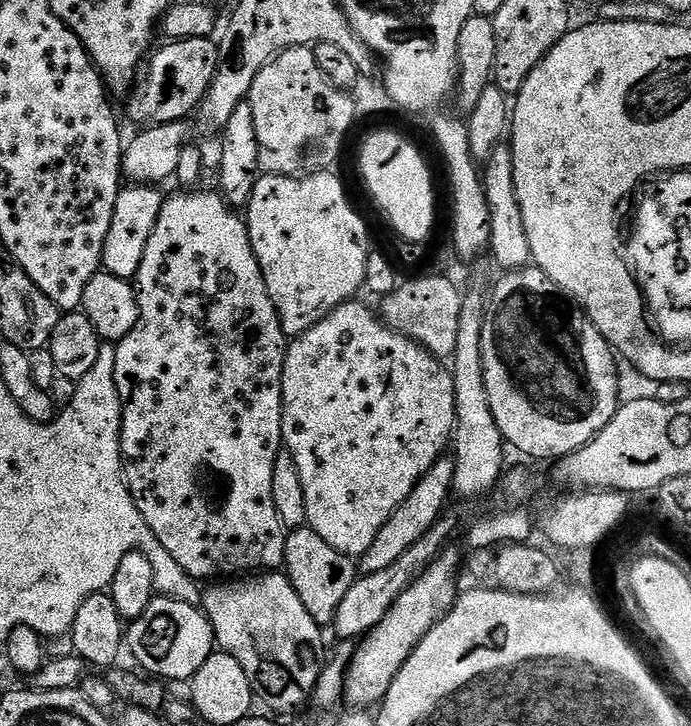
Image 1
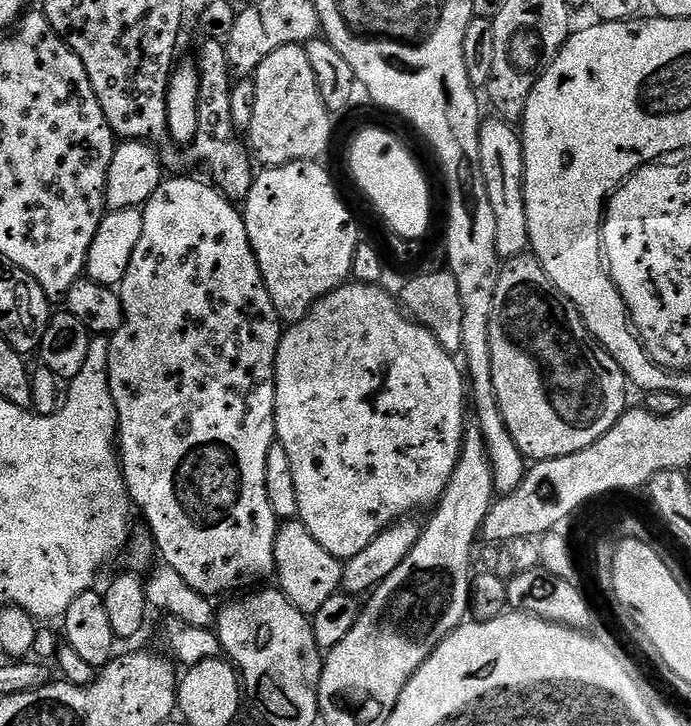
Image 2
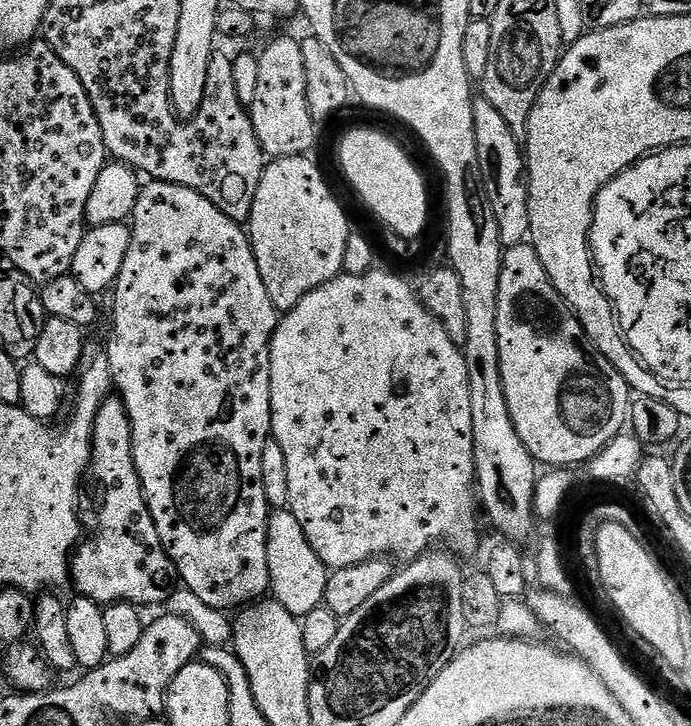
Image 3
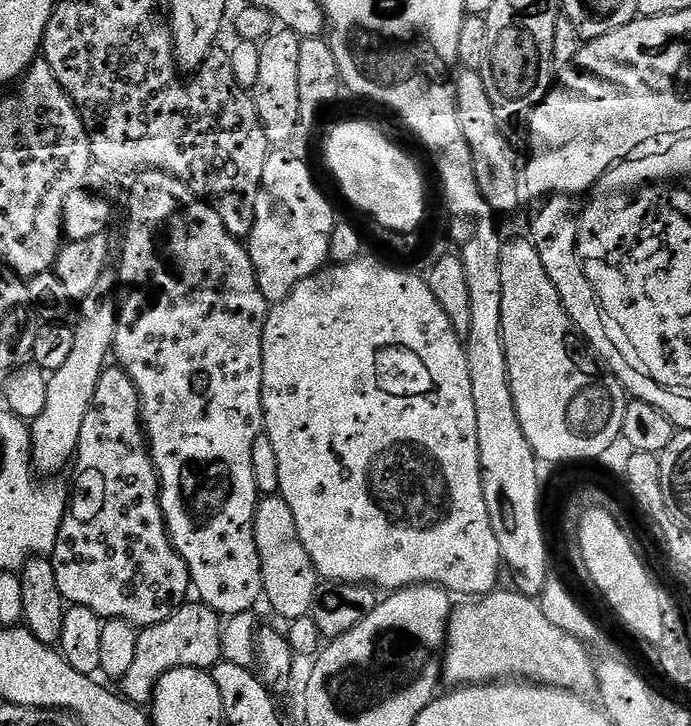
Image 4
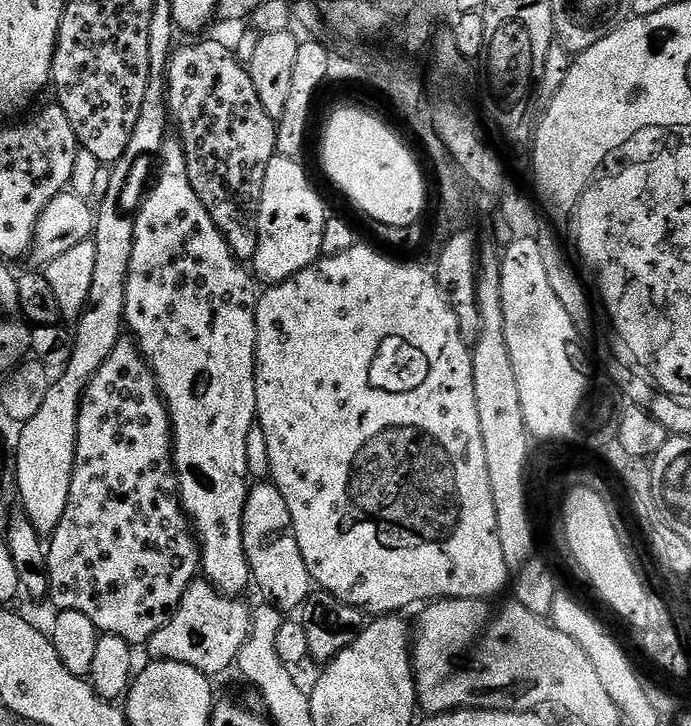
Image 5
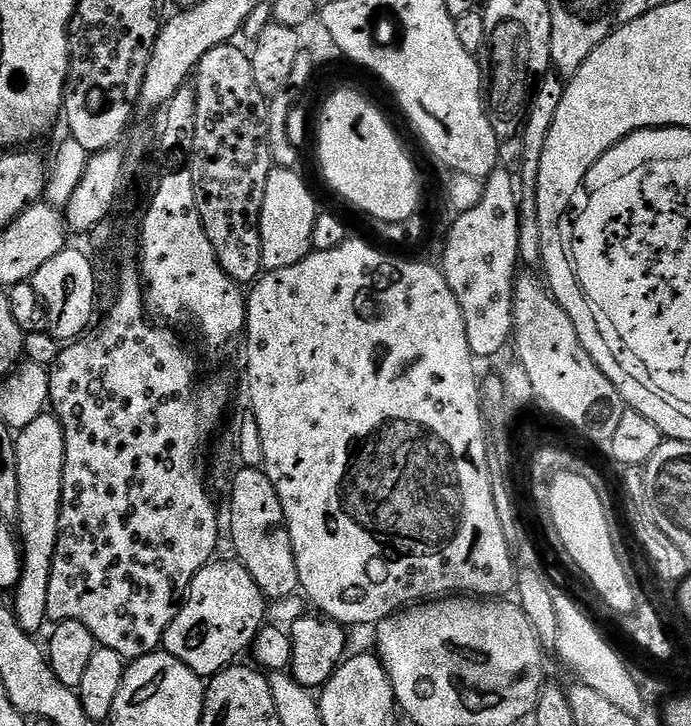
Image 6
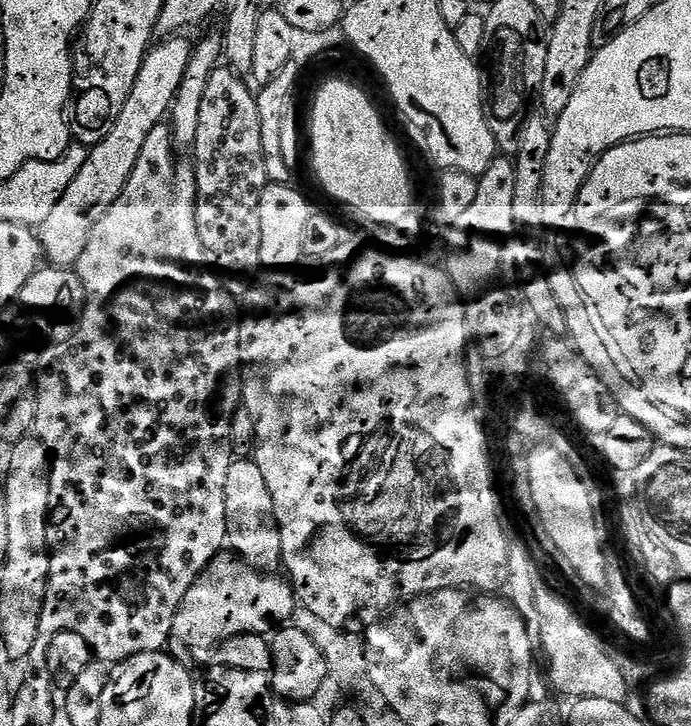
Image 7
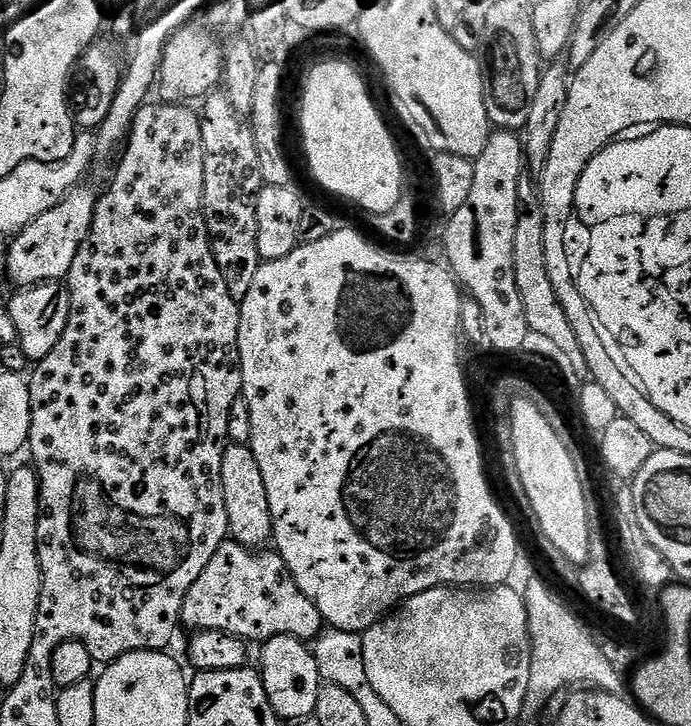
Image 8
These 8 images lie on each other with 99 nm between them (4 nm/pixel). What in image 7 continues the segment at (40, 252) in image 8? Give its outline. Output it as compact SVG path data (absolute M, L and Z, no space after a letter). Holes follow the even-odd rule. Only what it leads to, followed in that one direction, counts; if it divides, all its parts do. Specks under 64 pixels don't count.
M180 34L169 36L149 48L144 55L142 70L138 70L138 78L134 78L134 90L130 98L126 98L126 106L122 106L122 114L118 114L114 130L110 130L110 134L106 134L106 138L89 151L82 170L78 170L74 182L66 186L66 194L58 198L58 206L54 206L54 210L50 210L50 215L38 226L40 251L49 265L72 268L78 258L82 258L90 230L94 230L102 214L106 214L106 210L114 206L118 194L122 194L122 186L126 186L130 170L134 170L138 154L142 154L146 134L150 134L154 126L165 123L164 115L184 84L188 63L194 60L193 49L184 38Z

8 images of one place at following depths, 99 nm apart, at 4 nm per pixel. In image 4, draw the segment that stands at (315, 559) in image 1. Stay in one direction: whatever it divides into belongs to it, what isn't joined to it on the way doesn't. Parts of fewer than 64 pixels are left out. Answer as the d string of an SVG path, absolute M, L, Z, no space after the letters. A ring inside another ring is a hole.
M280 495L264 496L254 514L254 542L258 546L258 558L264 583L263 599L284 619L291 622L309 615L316 589L322 583L306 546L298 538L298 526L294 526L294 513Z

